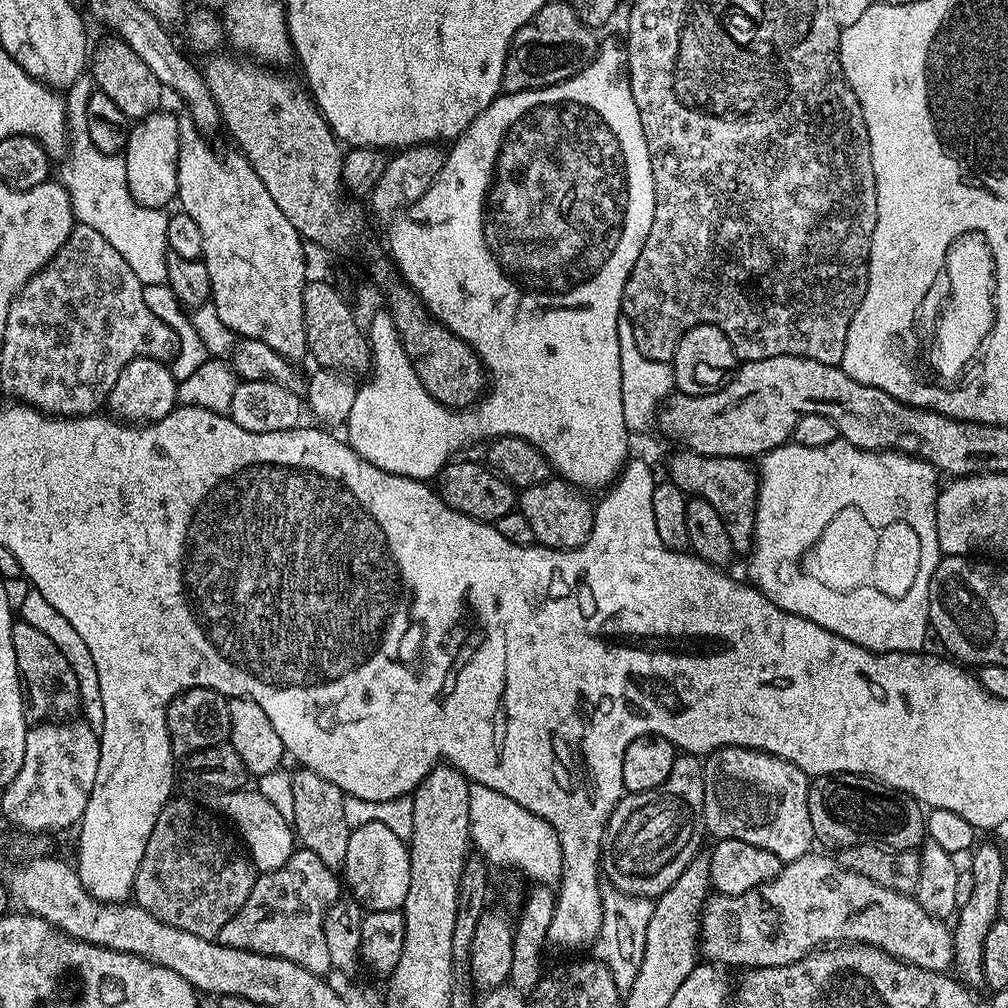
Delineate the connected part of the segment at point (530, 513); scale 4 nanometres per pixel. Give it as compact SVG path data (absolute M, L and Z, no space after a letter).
M549 478L538 480L527 485L525 492L521 491L518 496L518 511L524 515L526 522L530 522L530 528L536 535L536 544L546 548L577 548L590 538L594 526L594 504L588 501L585 489L577 488L569 484L563 478Z

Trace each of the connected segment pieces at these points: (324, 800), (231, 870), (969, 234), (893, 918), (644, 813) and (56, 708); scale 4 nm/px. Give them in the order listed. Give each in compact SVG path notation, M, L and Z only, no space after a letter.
M300 766L292 776L292 812L290 823L294 835L303 847L310 849L326 866L333 870L343 869L346 858L346 846L349 826L344 813L345 794L334 782L322 778L322 774L314 774L314 770Z
M169 800L158 814L154 830L150 830L138 874L132 883L135 903L154 914L154 918L166 922L166 926L186 930L186 934L194 934L198 938L216 940L222 926L226 926L234 914L238 914L252 889L254 865L238 844L237 848L235 842L224 833L223 826L210 813L203 812L198 805L188 800Z
M962 230L951 242L944 264L944 278L949 285L946 301L949 301L938 322L934 368L944 379L941 381L952 382L977 359L996 320L996 263L986 234L980 230Z
M809 854L798 858L797 860L787 861L781 867L780 872L770 882L762 882L762 886L758 886L754 890L746 890L746 894L738 894L737 896L721 896L713 895L711 899L703 905L703 911L699 920L699 939L698 952L705 961L711 962L717 966L727 966L726 964L741 964L741 969L762 968L765 965L781 965L793 964L798 962L802 957L810 955L825 946L857 946L866 944L870 948L880 948L887 956L893 958L902 964L911 964L913 968L921 968L926 972L947 973L953 967L952 962L952 928L943 924L943 919L926 914L926 910L922 910L922 906L918 906L915 895L907 892L896 892L893 888L882 886L878 882L870 882L870 878L862 878L862 874L852 871L849 868L843 868L832 857L816 856L817 854Z
M677 755L666 782L654 790L621 796L602 841L602 872L617 893L657 898L697 859L704 826L704 765L701 757Z
M23 622L13 623L12 641L16 655L16 669L20 672L22 691L26 697L26 712L36 722L64 722L80 712L80 687L70 662L62 650L42 634L42 630Z

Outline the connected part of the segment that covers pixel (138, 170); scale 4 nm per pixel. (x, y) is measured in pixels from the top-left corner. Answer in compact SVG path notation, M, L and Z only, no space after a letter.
M157 110L144 120L137 120L131 125L128 144L122 153L126 166L126 182L133 198L142 206L163 209L166 204L176 200L178 190L178 158L179 158L179 122L175 115Z

